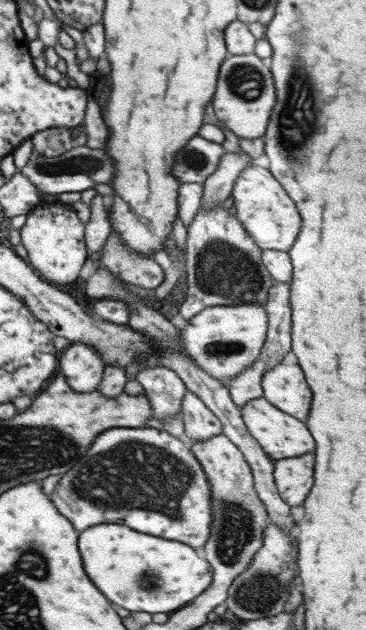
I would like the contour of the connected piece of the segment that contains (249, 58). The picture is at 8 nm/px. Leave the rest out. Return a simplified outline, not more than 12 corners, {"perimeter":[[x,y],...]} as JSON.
{"perimeter":[[257,54],[223,60],[215,115],[240,139],[266,132],[277,93]]}

